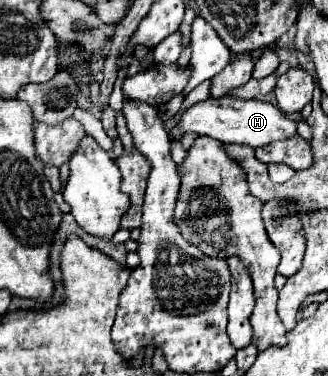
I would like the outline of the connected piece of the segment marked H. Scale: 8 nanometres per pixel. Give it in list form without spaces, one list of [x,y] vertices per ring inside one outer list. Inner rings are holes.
[[[210,98],[204,102],[194,104],[190,110],[184,112],[178,126],[184,132],[196,132],[200,136],[210,136],[218,142],[230,142],[230,144],[246,144],[252,148],[266,146],[278,140],[292,138],[296,134],[296,122],[288,120],[276,106],[270,102],[260,100],[240,100],[240,98]]]

